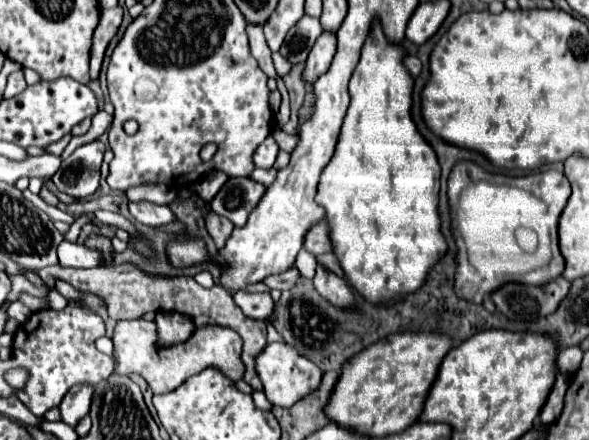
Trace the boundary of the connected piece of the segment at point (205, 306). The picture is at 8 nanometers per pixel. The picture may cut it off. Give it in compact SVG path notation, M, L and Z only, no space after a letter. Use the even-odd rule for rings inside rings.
M50 265L46 269L38 269L36 275L46 283L46 287L54 287L56 277L72 283L76 289L84 293L96 293L108 303L110 317L120 321L120 319L140 319L144 313L152 311L178 311L178 313L188 313L196 327L216 323L224 327L232 327L240 333L244 341L244 351L242 351L242 361L246 365L244 381L252 385L254 389L262 389L262 383L256 375L256 365L254 359L260 355L260 351L266 347L266 323L260 319L250 319L242 313L242 309L234 303L232 295L224 287L212 287L204 289L200 287L194 279L190 277L150 277L144 275L140 269L132 265L118 265L118 267L96 267L96 269L72 269L72 267L60 267L60 265Z

